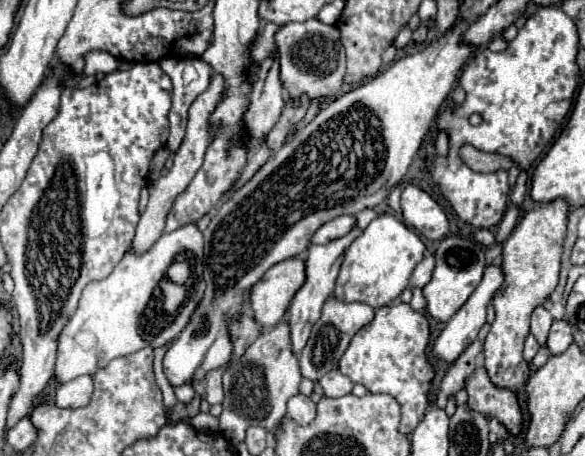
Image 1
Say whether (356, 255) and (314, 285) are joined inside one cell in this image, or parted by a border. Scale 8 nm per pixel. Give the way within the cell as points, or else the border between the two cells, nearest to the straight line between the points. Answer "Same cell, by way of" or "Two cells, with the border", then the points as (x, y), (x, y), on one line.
Two cells, with the border (332, 297), (335, 289), (335, 280), (338, 278), (339, 268), (341, 268), (343, 263), (343, 254), (354, 242), (354, 239), (362, 234), (362, 230)

